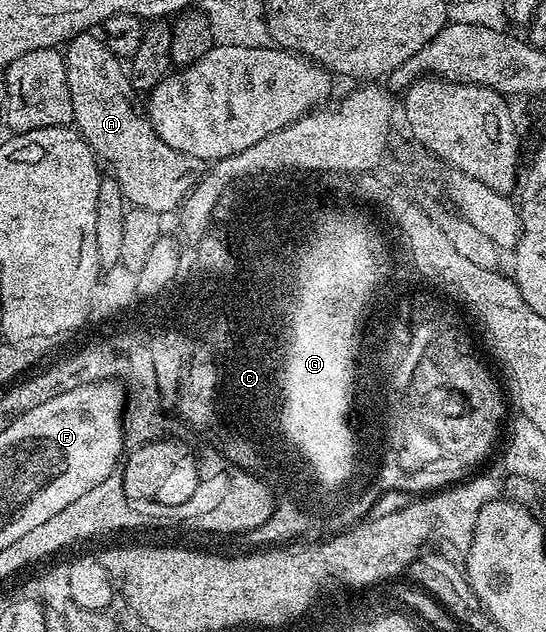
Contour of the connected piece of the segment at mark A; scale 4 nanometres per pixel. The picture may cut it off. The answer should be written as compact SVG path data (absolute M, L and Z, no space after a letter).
M94 33L75 35L63 50L65 69L67 70L67 86L71 93L74 125L81 136L92 146L100 161L108 162L112 177L120 184L126 201L134 207L155 210L162 214L174 213L192 191L196 183L205 173L206 163L199 158L191 158L171 148L157 135L148 117L137 108L137 93L133 88L132 77L123 68L124 63L116 57L105 42Z

